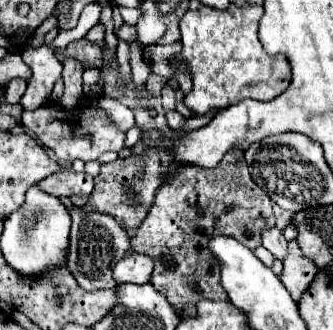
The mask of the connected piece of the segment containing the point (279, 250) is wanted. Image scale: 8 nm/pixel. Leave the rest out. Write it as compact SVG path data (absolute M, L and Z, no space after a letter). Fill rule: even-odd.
M272 228L272 230L264 232L262 246L268 248L278 260L284 260L286 252L288 252L288 242L286 242L286 238L282 236L282 232L278 228Z

